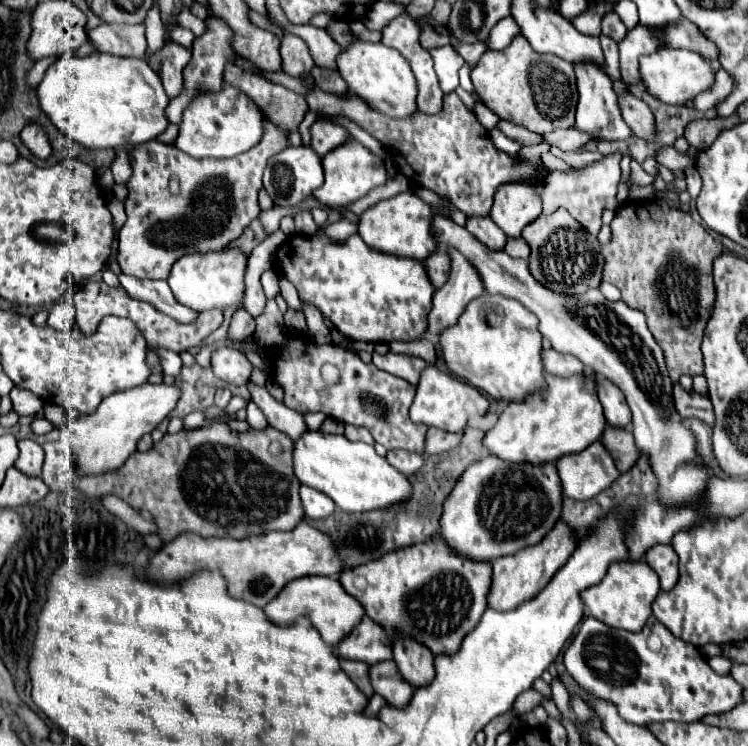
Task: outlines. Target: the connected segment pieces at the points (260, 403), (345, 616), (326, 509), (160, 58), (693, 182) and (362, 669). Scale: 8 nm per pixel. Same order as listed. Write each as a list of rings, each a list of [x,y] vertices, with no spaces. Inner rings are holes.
[[[248,382],[248,390],[252,394],[252,402],[264,412],[272,428],[288,434],[292,440],[300,438],[300,434],[306,430],[302,414],[286,408],[282,402],[276,402],[264,386],[256,386],[254,382]]]
[[[304,576],[288,582],[288,586],[284,586],[284,590],[280,590],[280,594],[264,606],[264,612],[274,624],[292,624],[300,616],[308,618],[320,632],[322,640],[332,648],[336,648],[336,642],[340,642],[344,634],[350,634],[356,628],[356,622],[360,622],[366,614],[364,606],[346,594],[340,580],[330,576]]]
[[[302,486],[300,488],[300,500],[302,500],[302,508],[304,508],[304,518],[326,518],[334,512],[336,504],[326,496],[326,494],[318,494],[312,488]]]
[[[166,40],[164,48],[148,60],[152,70],[156,70],[156,74],[160,76],[160,82],[168,98],[182,94],[184,90],[182,70],[186,68],[188,62],[190,62],[190,50],[180,44],[174,44],[172,40]]]
[[[690,168],[690,170],[686,172],[686,184],[688,184],[686,190],[690,192],[690,196],[696,198],[698,192],[700,192],[700,188],[702,188],[702,180],[700,180],[700,174],[698,174],[696,168]]]
[[[338,656],[338,662],[342,666],[342,670],[348,674],[348,678],[352,678],[352,682],[358,686],[358,690],[370,698],[374,694],[372,686],[370,686],[370,680],[368,680],[368,664],[364,662],[356,662],[356,660],[346,660],[346,658],[340,658]]]

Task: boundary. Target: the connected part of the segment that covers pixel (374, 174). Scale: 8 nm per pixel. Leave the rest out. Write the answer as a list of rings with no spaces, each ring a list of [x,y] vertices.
[[[348,140],[344,142],[344,146],[338,146],[336,150],[330,150],[326,156],[322,156],[322,168],[324,168],[326,182],[318,190],[314,190],[312,196],[322,206],[328,206],[328,208],[348,206],[358,198],[364,198],[372,188],[382,186],[386,182],[384,162],[356,140]]]

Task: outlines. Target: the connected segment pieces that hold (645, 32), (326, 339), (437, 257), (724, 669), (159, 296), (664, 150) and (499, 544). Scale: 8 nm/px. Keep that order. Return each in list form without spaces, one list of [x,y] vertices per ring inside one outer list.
[[[638,24],[628,32],[624,42],[620,42],[620,72],[626,84],[640,82],[638,58],[644,54],[652,54],[660,50],[660,42],[652,38],[652,30],[648,26]]]
[[[304,306],[304,316],[306,316],[306,324],[308,324],[308,334],[310,338],[316,342],[316,344],[330,344],[332,338],[330,338],[330,330],[320,314],[318,308],[314,306]]]
[[[436,250],[430,258],[426,258],[422,262],[422,266],[426,268],[426,274],[432,282],[434,288],[440,288],[446,278],[448,278],[448,272],[450,272],[450,258],[448,258],[448,252],[444,250]]]
[[[708,658],[708,664],[716,674],[728,674],[732,668],[732,662],[728,658]]]
[[[120,274],[120,284],[126,288],[126,292],[136,298],[152,304],[160,312],[172,316],[178,322],[194,322],[198,312],[186,306],[180,306],[176,298],[172,296],[172,290],[168,288],[166,280],[146,280],[146,278],[132,278],[128,274]]]
[[[662,146],[656,154],[656,162],[672,172],[686,172],[690,166],[694,166],[694,156],[680,154],[672,146]]]
[[[488,456],[472,464],[444,502],[440,536],[450,548],[468,556],[494,560],[538,544],[558,522],[562,512],[562,484],[556,466],[512,464]]]

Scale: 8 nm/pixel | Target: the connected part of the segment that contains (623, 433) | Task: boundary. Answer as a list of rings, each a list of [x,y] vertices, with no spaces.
[[[606,426],[602,442],[604,442],[606,450],[612,454],[616,466],[622,472],[630,470],[636,464],[636,460],[640,458],[640,452],[636,450],[632,434],[628,430],[624,430],[624,428],[610,428],[610,426]]]

